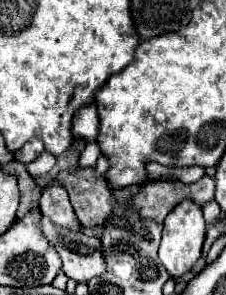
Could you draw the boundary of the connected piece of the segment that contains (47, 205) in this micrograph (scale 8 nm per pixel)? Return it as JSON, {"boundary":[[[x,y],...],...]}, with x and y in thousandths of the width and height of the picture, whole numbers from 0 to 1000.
{"boundary":[[[226,610],[190,637],[190,658],[173,678],[173,712],[199,732],[217,732],[243,766],[288,766],[323,786],[350,786],[350,773],[358,773],[358,759],[350,759],[350,746],[314,705],[296,644],[252,610]]]}

